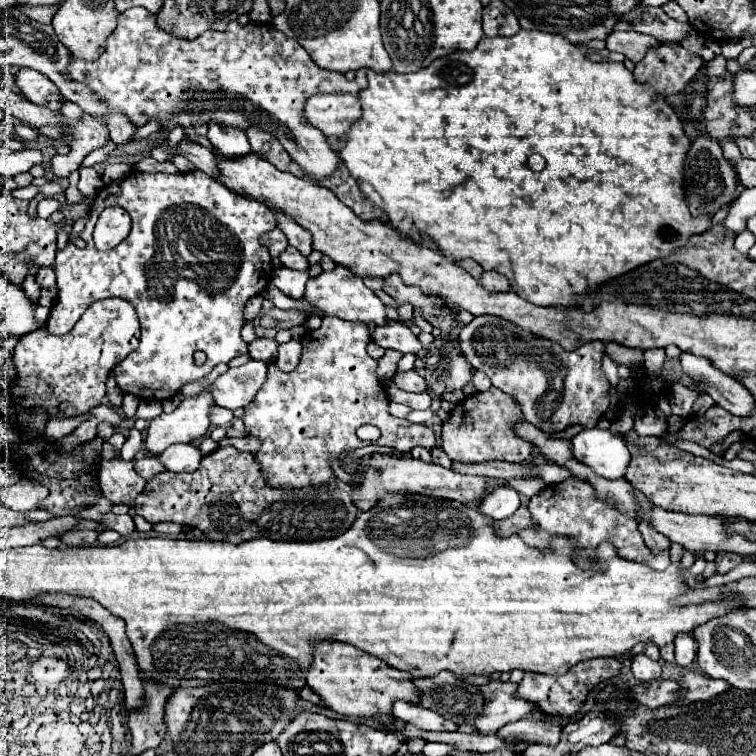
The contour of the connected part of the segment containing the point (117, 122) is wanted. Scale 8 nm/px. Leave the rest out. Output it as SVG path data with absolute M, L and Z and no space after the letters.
M109 113L109 133L113 143L117 145L127 143L135 129L137 129L135 125L129 125L129 121L125 121L123 113Z

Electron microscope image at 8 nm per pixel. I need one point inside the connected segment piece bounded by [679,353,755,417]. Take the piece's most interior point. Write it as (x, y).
(724, 390)

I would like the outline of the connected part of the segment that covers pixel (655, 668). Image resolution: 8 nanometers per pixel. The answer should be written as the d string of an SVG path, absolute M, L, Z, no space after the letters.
M637 655L633 657L633 665L631 665L631 671L635 675L635 679L643 681L643 683L649 683L649 681L655 681L661 677L661 665L645 655Z

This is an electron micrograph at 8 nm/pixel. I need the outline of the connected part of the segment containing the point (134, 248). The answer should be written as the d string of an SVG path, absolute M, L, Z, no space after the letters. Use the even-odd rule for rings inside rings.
M131 173L97 193L89 221L79 235L85 241L85 247L67 243L67 247L57 253L57 301L51 307L45 329L53 335L65 335L73 329L83 311L97 299L121 297L129 301L139 315L141 343L133 353L115 365L113 373L117 385L123 393L133 393L147 401L171 399L183 385L207 377L217 363L229 363L233 357L247 353L249 345L241 339L241 327L245 323L243 311L247 301L253 295L263 293L271 281L271 255L261 243L261 237L263 233L273 231L275 223L277 219L269 213L269 209L227 189L223 183L213 181L205 173ZM109 205L119 205L131 215L131 233L117 247L97 251L91 239L93 225L97 215ZM197 349L207 353L207 363L203 367L193 363L193 353Z

